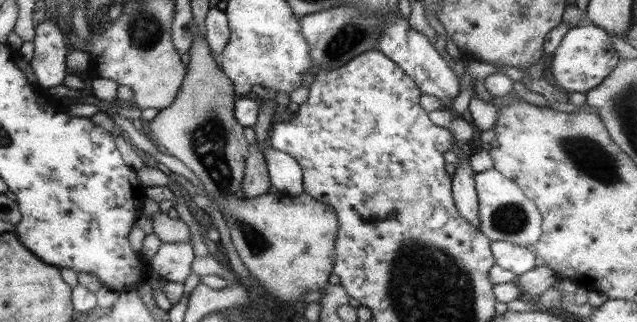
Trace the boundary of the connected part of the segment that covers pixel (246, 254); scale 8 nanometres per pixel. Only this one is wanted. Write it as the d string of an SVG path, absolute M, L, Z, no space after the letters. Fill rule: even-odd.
M190 18L188 22L190 46L187 50L189 62L185 66L184 78L180 90L176 92L172 104L160 109L151 121L145 123L147 133L162 147L167 154L182 162L198 178L202 189L216 204L224 222L230 231L231 242L248 270L258 284L282 303L296 303L303 300L302 295L308 291L319 291L328 284L328 276L334 265L334 241L337 234L337 219L330 206L314 201L306 194L292 197L288 194L260 194L260 197L239 200L236 192L241 190L244 171L244 156L248 143L233 115L235 92L231 80L222 72L218 59L215 59L204 36L198 36L196 24Z

